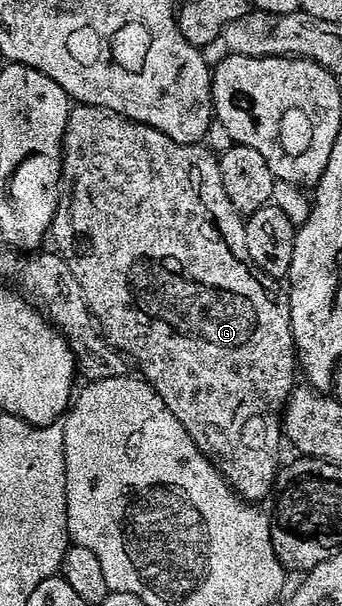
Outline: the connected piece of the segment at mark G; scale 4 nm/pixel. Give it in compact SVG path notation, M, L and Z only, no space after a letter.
M75 104L67 119L67 127L62 141L62 176L58 189L58 206L50 223L49 236L54 236L53 248L66 261L66 266L72 271L76 283L80 283L80 291L84 303L88 307L90 316L94 318L102 336L108 344L113 345L119 353L125 355L131 362L138 364L137 372L142 380L152 386L156 395L180 419L184 431L196 443L196 447L203 455L217 467L222 478L230 484L230 488L247 503L262 503L271 496L274 489L274 478L278 476L280 460L278 461L278 444L284 441L284 425L280 420L280 410L285 406L292 390L295 388L296 354L292 339L292 323L290 322L290 299L285 288L282 289L277 280L264 271L256 273L256 281L260 285L260 297L206 297L206 283L192 281L198 279L200 261L196 257L196 267L192 267L190 249L194 245L198 253L200 235L206 235L208 223L216 223L214 217L208 215L204 205L206 199L224 199L224 189L220 189L222 176L218 166L218 157L205 149L205 144L189 145L176 143L176 139L168 139L164 131L156 131L156 127L148 127L139 121L127 117L119 117L95 105Z

